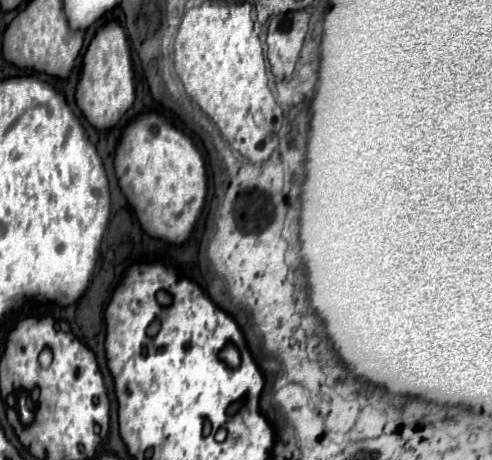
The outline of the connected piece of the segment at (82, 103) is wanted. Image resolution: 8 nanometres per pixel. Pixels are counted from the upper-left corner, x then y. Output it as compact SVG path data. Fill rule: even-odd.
M118 20L102 24L90 40L82 58L82 74L76 86L76 104L92 126L106 130L114 126L134 104L134 76L130 64L130 48Z

